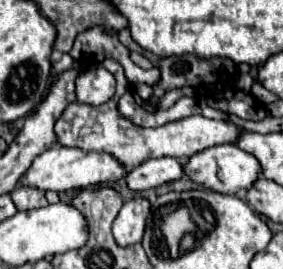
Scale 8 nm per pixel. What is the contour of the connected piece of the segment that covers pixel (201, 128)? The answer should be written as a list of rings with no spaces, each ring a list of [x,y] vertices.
[[[104,59],[100,65],[104,65],[110,73],[114,73],[116,83],[118,83],[116,95],[98,107],[84,105],[84,103],[70,103],[56,123],[56,135],[58,135],[60,145],[78,147],[82,151],[104,151],[104,153],[114,155],[126,169],[134,169],[136,165],[142,165],[148,159],[156,159],[156,157],[184,159],[184,157],[192,157],[192,153],[200,153],[212,145],[236,143],[238,137],[244,133],[244,129],[240,125],[234,125],[230,121],[206,119],[202,115],[192,115],[182,121],[166,123],[166,125],[154,127],[154,129],[136,127],[134,123],[122,119],[118,113],[118,99],[128,89],[128,79],[124,77],[124,69],[120,69],[120,65],[116,65],[116,61],[108,61],[108,59]]]

